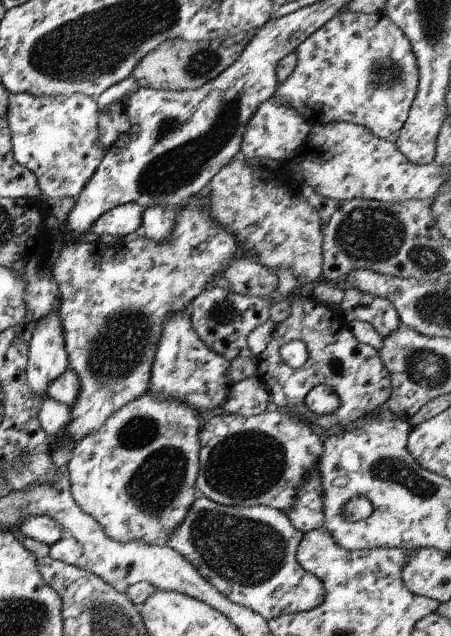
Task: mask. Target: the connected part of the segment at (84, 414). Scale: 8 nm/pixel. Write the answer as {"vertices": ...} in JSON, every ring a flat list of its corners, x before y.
{"vertices":[[190,199,184,209,180,208,175,213,176,225,170,233,172,241,154,243,142,236,130,242,121,240,110,246,100,246,97,242,68,241,57,248,58,255,51,268,52,279,56,281,60,293,57,315,61,322,68,366,80,381,80,391,69,409,70,421,64,429,70,441,77,443,80,437,94,433,116,409,147,391,155,344,158,343,160,325,166,315,183,308,187,310,192,299,204,287,210,287,230,261,245,256,250,258,236,243,234,235,222,229,221,225,216,225,203,206,206,207,205,199]]}

